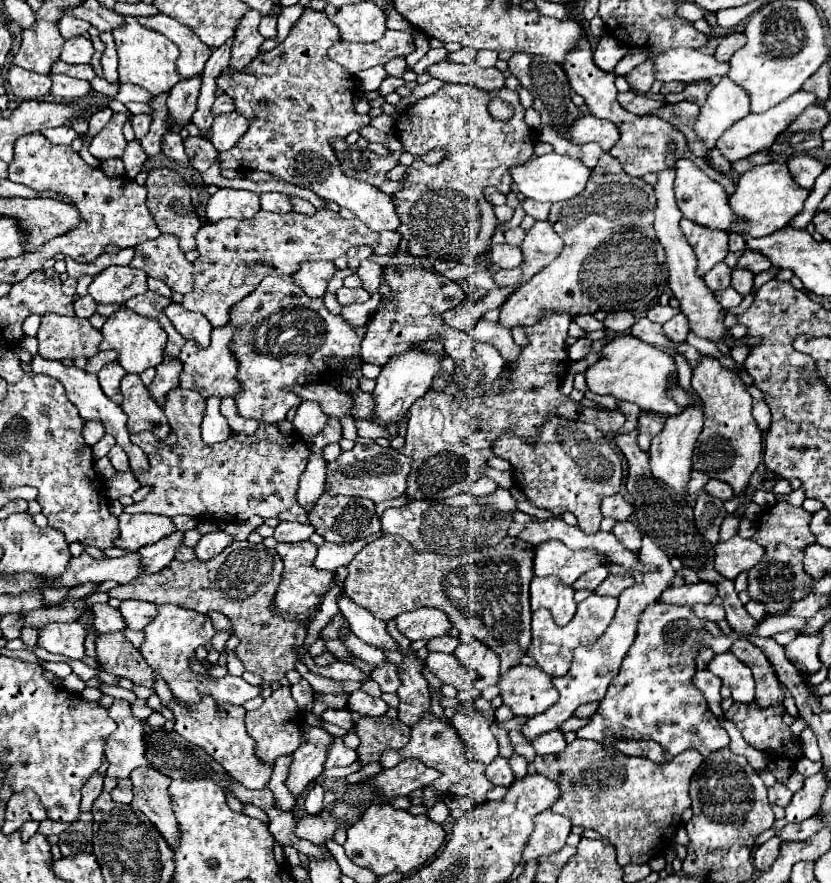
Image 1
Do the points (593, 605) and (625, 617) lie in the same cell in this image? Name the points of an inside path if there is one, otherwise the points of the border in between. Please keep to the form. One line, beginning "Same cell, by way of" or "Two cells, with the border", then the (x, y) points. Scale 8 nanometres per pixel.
Two cells, with the border (573, 656), (573, 651), (579, 645), (592, 645), (596, 643), (597, 639), (604, 633), (604, 630), (608, 629), (618, 607), (617, 597)

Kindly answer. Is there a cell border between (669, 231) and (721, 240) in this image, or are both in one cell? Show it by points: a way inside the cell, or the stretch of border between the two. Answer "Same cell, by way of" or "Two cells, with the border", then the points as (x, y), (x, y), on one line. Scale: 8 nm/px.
Two cells, with the border (683, 219), (680, 222), (682, 234), (684, 234), (686, 240), (692, 245), (696, 253), (696, 274), (699, 277), (703, 277)

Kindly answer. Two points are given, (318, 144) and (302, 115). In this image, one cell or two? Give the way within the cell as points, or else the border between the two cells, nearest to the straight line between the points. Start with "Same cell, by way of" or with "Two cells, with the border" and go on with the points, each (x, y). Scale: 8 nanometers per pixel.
Same cell, by way of (316, 145)

